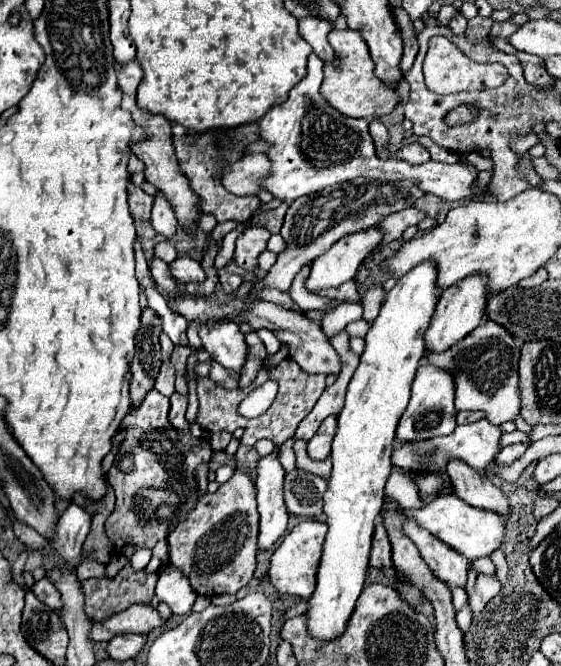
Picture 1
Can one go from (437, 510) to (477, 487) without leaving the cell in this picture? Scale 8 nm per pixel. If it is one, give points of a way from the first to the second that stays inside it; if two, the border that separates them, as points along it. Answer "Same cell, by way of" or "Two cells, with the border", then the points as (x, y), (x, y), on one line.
Two cells, with the border (452, 491), (462, 501), (469, 503), (472, 507), (497, 511), (508, 519)

